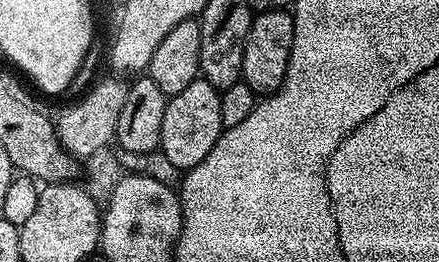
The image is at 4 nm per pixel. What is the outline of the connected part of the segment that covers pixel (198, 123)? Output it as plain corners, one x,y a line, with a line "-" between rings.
204,79
194,80
180,94
169,97
164,110
164,126
160,126
161,152
168,162
180,170
194,168
204,158
208,158
208,150
216,146
216,142
224,131
220,118
221,91
214,88

